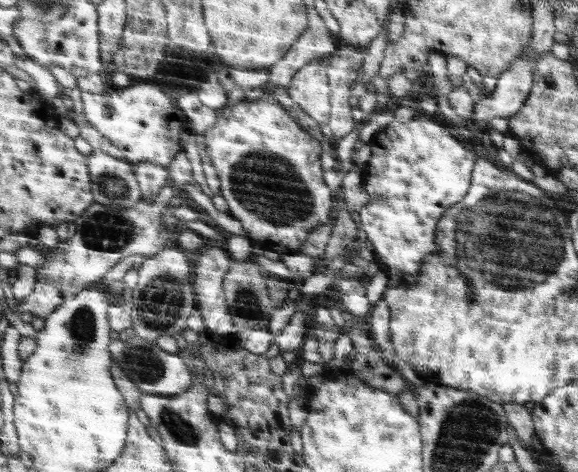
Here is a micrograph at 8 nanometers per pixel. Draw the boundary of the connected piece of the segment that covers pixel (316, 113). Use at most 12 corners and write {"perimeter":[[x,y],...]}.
{"perimeter":[[311,61],[286,87],[319,124],[330,117],[324,63]]}

